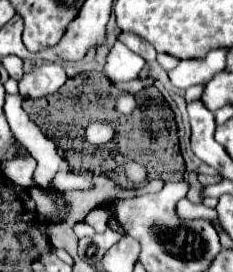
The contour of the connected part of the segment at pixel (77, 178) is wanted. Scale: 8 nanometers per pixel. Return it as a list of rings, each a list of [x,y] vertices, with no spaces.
[[[59,171],[53,179],[55,187],[59,191],[71,191],[71,189],[91,189],[93,187],[93,181],[89,177],[83,177],[83,175],[71,175],[71,173],[65,173],[65,171]]]

